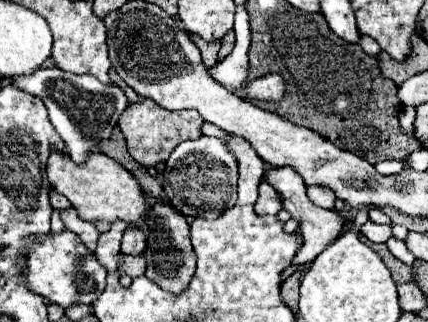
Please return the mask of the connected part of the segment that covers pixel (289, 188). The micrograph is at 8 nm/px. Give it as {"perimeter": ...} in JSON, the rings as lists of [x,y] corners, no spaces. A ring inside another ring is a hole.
{"perimeter":[[[268,167],[264,171],[264,179],[278,191],[280,195],[280,201],[282,201],[282,209],[286,209],[290,213],[292,219],[298,219],[298,227],[300,227],[300,235],[302,235],[302,241],[304,245],[300,247],[300,251],[296,253],[292,265],[304,265],[304,263],[312,263],[324,249],[328,243],[336,241],[340,231],[342,231],[342,217],[336,213],[336,211],[330,211],[330,209],[320,209],[316,207],[308,195],[306,195],[306,185],[304,181],[296,175],[296,171],[292,167]]]}

